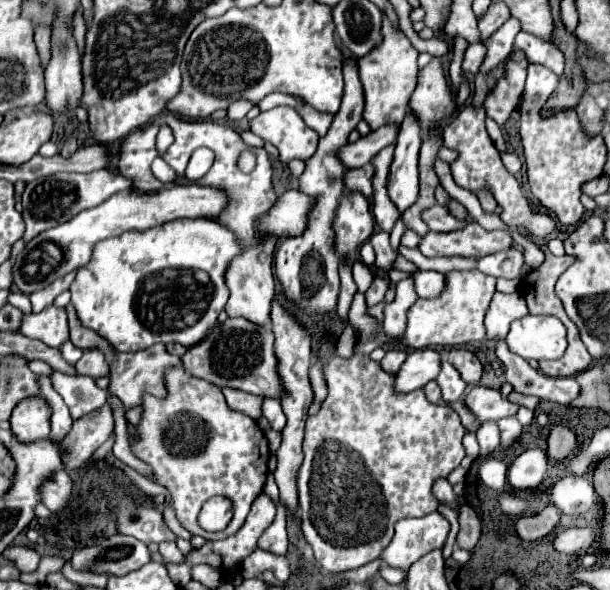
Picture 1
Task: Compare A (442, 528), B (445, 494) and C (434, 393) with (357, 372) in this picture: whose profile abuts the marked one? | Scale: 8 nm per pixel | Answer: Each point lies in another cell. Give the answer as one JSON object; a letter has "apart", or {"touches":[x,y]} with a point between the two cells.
{"A":{"touches":[397,522]},"B":{"touches":[432,489]},"C":{"touches":[428,399]}}

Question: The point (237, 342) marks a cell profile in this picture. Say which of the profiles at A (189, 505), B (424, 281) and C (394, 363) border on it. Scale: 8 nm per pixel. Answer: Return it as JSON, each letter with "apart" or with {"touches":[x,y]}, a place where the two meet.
{"A":{"touches":[200,378]},"B":"apart","C":"apart"}

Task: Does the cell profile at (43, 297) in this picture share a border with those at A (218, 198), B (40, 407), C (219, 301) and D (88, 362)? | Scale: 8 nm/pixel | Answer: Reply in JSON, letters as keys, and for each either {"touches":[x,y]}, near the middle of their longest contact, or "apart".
{"A":{"touches":[51,283]},"B":"apart","C":{"touches":[72,280]},"D":"apart"}

